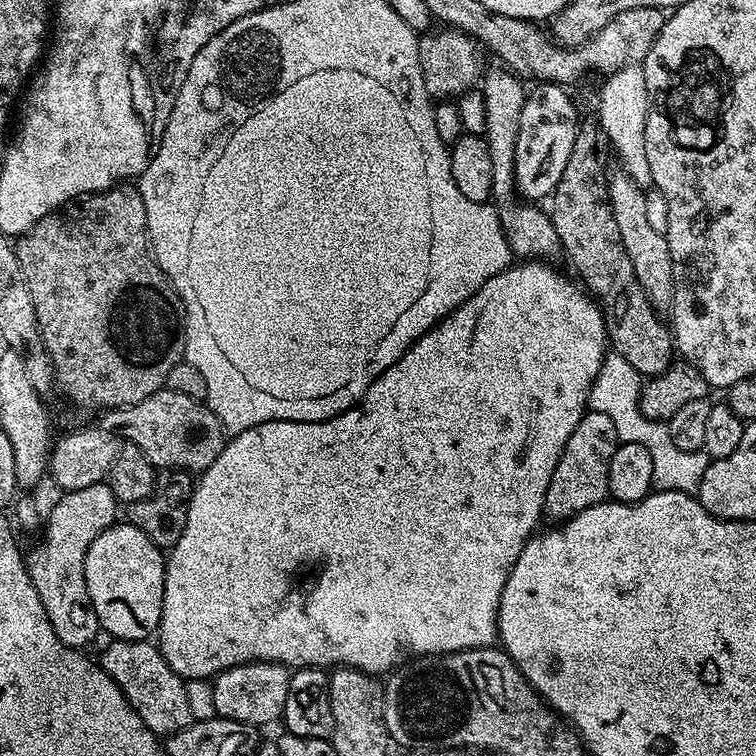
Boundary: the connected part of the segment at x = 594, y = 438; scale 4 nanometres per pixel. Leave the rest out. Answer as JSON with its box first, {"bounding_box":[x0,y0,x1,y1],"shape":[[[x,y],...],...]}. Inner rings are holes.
{"bounding_box":[544,411,621,522],"shape":[[[585,411],[578,426],[574,426],[574,434],[570,434],[570,442],[566,442],[562,450],[562,458],[558,458],[558,466],[554,466],[544,499],[544,516],[552,522],[563,522],[590,506],[605,503],[609,499],[610,458],[614,458],[621,443],[614,422],[610,422],[606,414]]]}

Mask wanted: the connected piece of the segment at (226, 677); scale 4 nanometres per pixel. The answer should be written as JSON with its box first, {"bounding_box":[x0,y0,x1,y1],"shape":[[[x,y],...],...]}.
{"bounding_box":[211,660,289,726],"shape":[[[254,660],[227,668],[211,681],[216,716],[253,726],[272,724],[275,720],[277,723],[284,715],[289,675],[285,665],[274,664],[271,660]]]}

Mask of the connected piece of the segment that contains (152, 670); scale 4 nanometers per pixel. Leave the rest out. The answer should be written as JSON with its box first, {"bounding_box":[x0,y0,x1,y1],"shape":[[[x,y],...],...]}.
{"bounding_box":[98,640,194,738],"shape":[[[112,640],[104,648],[104,653],[98,656],[101,668],[114,678],[118,690],[134,706],[138,718],[146,722],[148,729],[161,738],[173,736],[175,732],[186,730],[194,719],[187,697],[187,683],[162,658],[159,647],[148,640]]]}

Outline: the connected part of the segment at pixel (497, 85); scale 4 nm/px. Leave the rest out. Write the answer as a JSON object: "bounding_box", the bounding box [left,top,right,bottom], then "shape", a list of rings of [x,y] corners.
{"bounding_box":[480,66,562,261],"shape":[[[495,66],[483,73],[480,92],[486,98],[486,130],[484,140],[490,146],[490,166],[494,171],[491,199],[500,214],[502,230],[506,234],[506,242],[510,246],[513,257],[525,261],[560,256],[562,249],[558,230],[554,230],[554,222],[543,207],[532,202],[521,202],[517,196],[516,175],[514,174],[514,150],[518,146],[518,118],[522,118],[522,106],[526,88],[521,77],[508,71],[507,67]]]}

